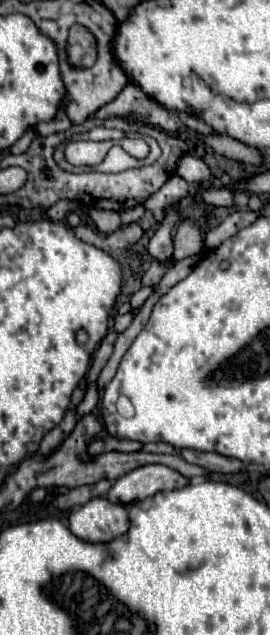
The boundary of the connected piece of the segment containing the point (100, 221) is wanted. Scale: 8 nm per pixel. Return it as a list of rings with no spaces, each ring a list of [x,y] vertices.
[[[89,208],[87,214],[91,216],[95,226],[103,234],[111,234],[121,226],[121,218],[119,218],[117,212],[109,212],[109,210],[101,210],[101,208]]]

